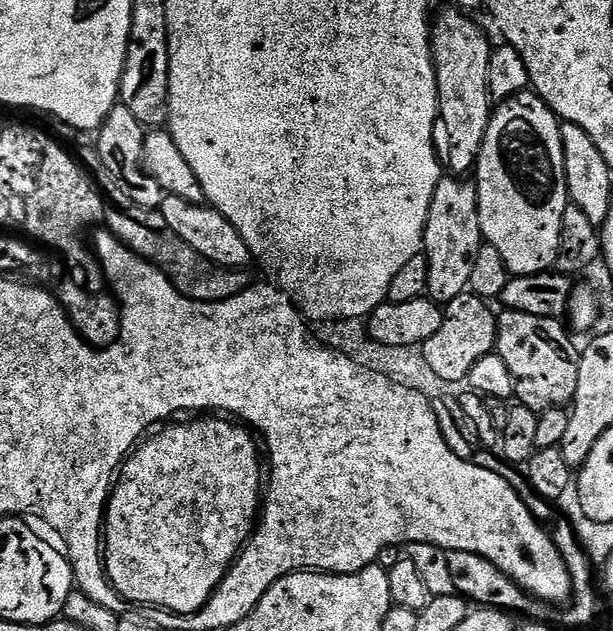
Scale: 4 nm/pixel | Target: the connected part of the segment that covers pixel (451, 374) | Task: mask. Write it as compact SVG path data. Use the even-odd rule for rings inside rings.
M473 293L457 296L452 302L446 303L443 311L441 328L429 340L424 342L421 349L425 356L425 364L441 376L441 380L452 384L462 383L469 376L469 368L481 360L481 356L492 353L497 340L497 314L491 311L486 301Z

